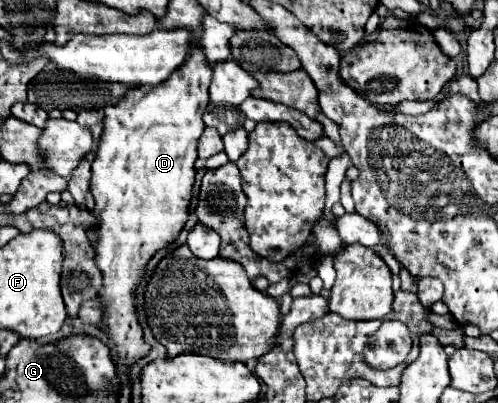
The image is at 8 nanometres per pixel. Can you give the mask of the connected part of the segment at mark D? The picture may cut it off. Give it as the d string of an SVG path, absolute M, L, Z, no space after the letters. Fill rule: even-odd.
M188 50L188 62L184 62L184 66L180 66L180 70L176 70L176 74L168 78L168 82L162 82L160 86L136 86L128 90L128 94L124 94L124 98L120 98L116 106L108 106L108 110L104 110L104 132L100 138L96 160L92 164L90 180L90 192L96 202L96 222L88 236L96 250L96 264L104 276L100 296L104 304L106 334L116 346L120 364L126 368L146 356L150 350L150 346L142 338L142 328L136 320L136 310L132 304L134 286L140 282L144 266L152 258L152 254L164 246L170 246L188 220L188 206L196 174L196 170L190 170L190 166L194 166L198 158L196 142L206 128L202 122L202 112L210 102L210 78L212 66L204 62L204 54L200 54L200 50Z

